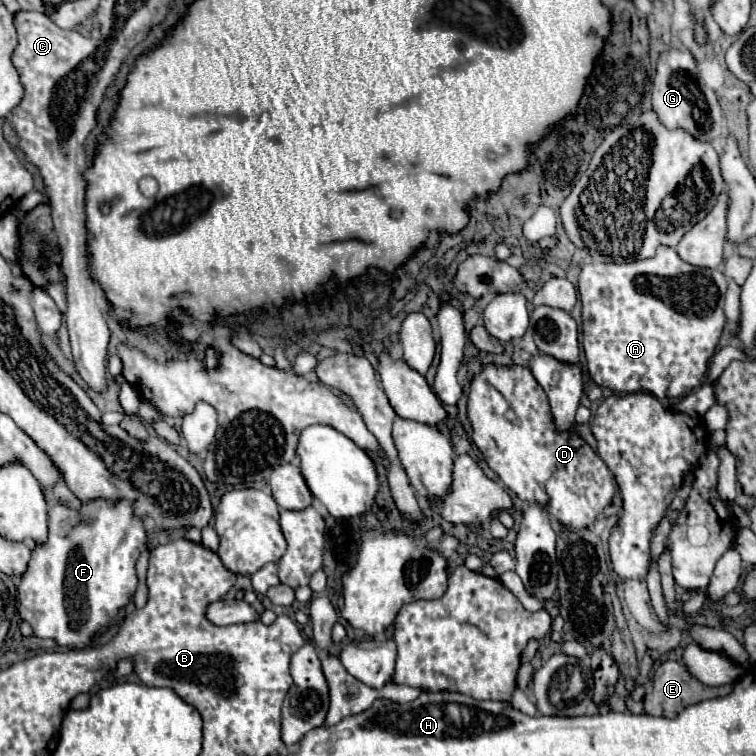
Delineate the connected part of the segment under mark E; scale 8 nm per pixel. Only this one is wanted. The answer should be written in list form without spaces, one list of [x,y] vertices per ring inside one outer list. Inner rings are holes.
[[[666,660],[662,662],[656,672],[654,672],[654,678],[652,678],[652,692],[648,696],[644,696],[644,708],[646,708],[646,714],[650,716],[664,716],[664,718],[676,718],[686,706],[692,706],[692,704],[698,704],[702,700],[710,700],[710,698],[720,698],[720,696],[728,696],[732,690],[732,686],[706,686],[702,684],[700,680],[696,680],[688,668],[682,664],[682,662],[672,662],[672,660]]]

